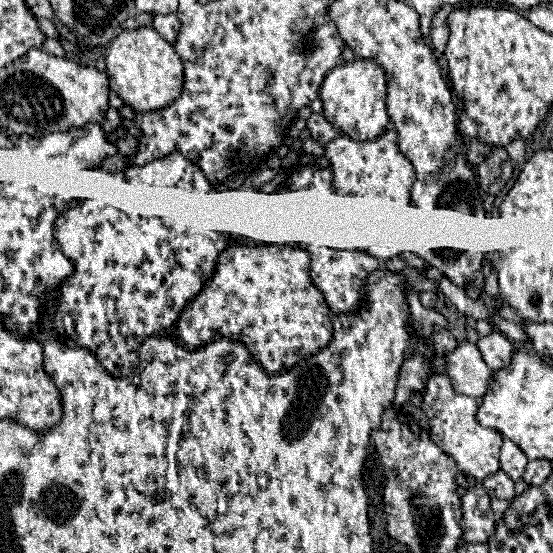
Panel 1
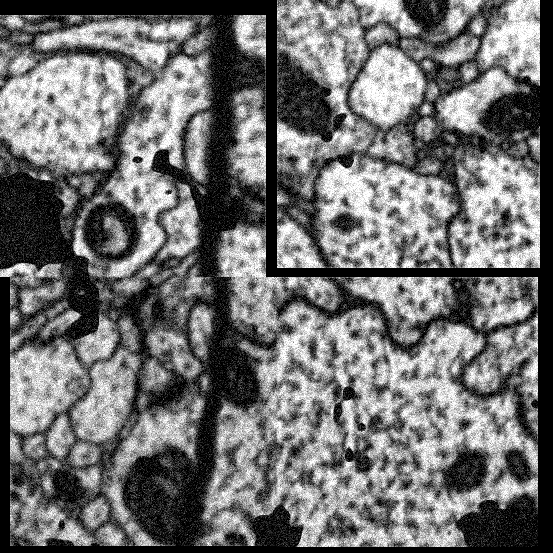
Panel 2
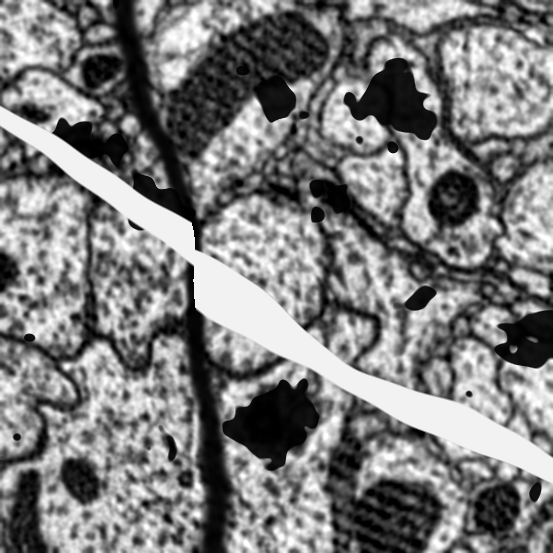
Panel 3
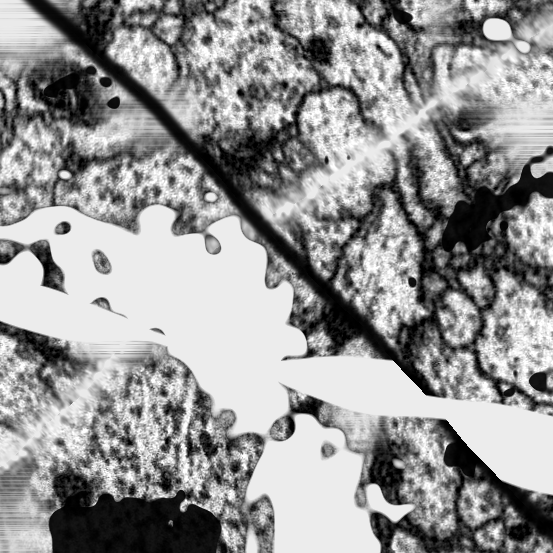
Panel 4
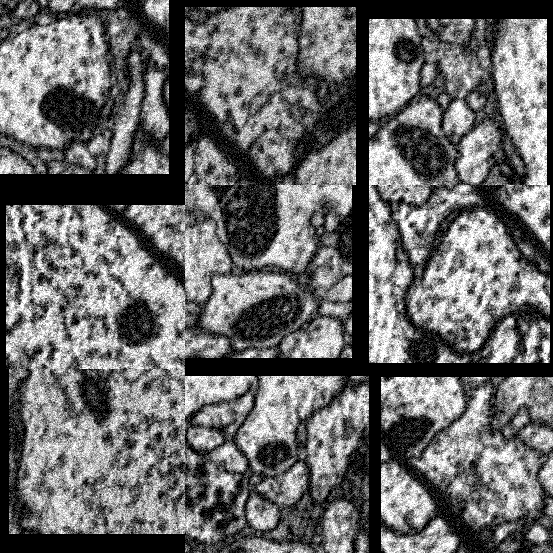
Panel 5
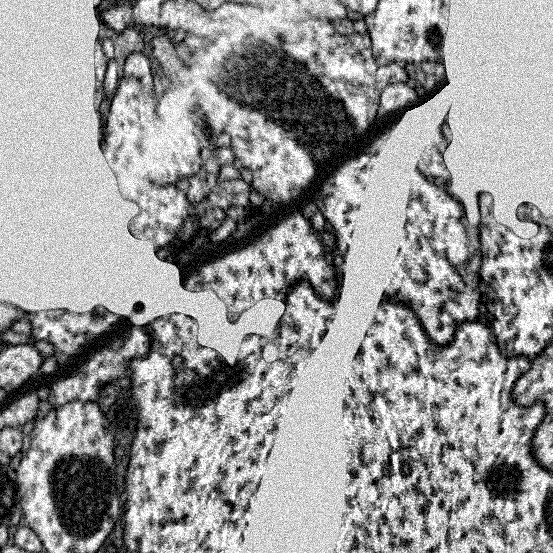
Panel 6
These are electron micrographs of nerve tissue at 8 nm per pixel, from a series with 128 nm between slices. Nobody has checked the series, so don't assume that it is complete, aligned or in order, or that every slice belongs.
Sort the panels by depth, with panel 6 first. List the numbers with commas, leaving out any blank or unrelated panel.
6, 3, 2, 1, 4, 5

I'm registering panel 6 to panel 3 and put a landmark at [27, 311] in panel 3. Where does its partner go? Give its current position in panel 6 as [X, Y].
[552, 306]

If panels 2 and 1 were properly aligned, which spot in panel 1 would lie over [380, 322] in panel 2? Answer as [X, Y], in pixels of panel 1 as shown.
[144, 349]

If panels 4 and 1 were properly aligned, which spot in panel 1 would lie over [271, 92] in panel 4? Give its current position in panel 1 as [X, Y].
[288, 74]

